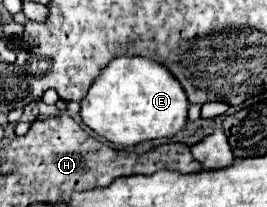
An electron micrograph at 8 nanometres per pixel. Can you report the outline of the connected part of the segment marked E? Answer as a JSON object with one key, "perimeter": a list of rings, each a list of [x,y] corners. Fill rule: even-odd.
{"perimeter":[[[140,56],[108,62],[80,102],[82,122],[98,136],[120,146],[174,136],[184,128],[186,112],[188,98],[176,78],[162,64]]]}

